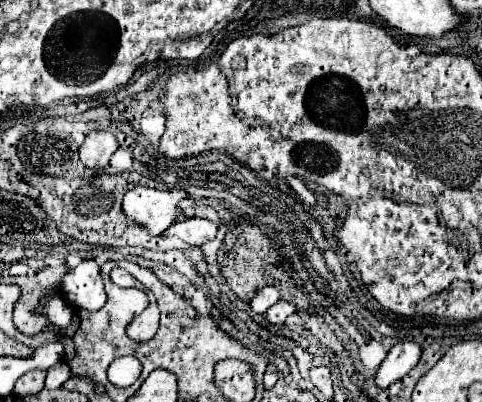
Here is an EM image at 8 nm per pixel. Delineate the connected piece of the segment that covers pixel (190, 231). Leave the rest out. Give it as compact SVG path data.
M189 217L185 221L177 221L173 223L163 235L169 237L179 237L191 245L203 245L207 241L213 241L215 235L217 235L217 225L207 221L207 219L201 219L201 217Z

